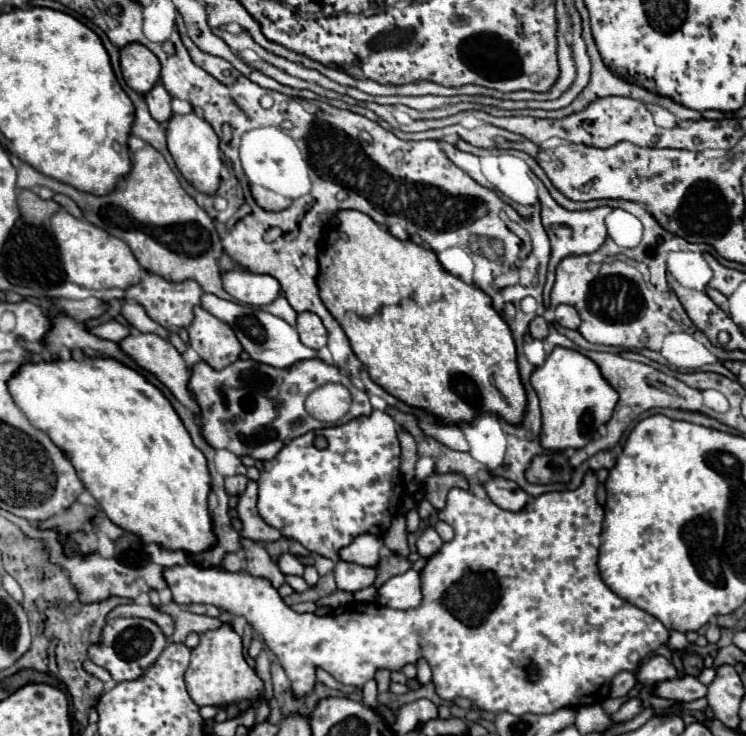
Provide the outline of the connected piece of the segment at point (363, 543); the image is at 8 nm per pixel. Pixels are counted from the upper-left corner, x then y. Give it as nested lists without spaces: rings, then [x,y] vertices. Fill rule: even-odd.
[[[359,535],[349,547],[339,551],[339,557],[361,567],[377,567],[379,551],[383,547],[383,539],[377,535]]]

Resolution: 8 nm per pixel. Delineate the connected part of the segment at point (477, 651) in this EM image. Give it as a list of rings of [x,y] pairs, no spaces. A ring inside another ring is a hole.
[[[587,471],[583,477],[583,483],[575,489],[575,491],[549,491],[543,493],[535,499],[531,499],[521,511],[513,513],[513,511],[505,511],[501,507],[497,507],[493,501],[489,499],[477,499],[473,493],[463,491],[463,489],[451,489],[445,501],[445,507],[437,511],[441,521],[447,521],[453,529],[455,529],[455,537],[447,543],[441,545],[441,549],[431,555],[425,563],[425,567],[421,569],[421,605],[415,609],[407,609],[407,611],[395,611],[395,609],[387,609],[375,603],[349,603],[347,607],[335,609],[329,615],[317,617],[313,613],[295,613],[279,595],[279,591],[271,585],[271,581],[263,579],[263,577],[253,577],[245,571],[237,571],[231,573],[223,567],[201,567],[197,563],[187,563],[183,567],[169,567],[165,569],[165,579],[173,591],[173,601],[179,605],[189,605],[189,603],[209,603],[219,607],[221,611],[227,611],[231,615],[243,617],[265,641],[265,645],[275,653],[279,665],[285,669],[289,681],[291,681],[291,693],[295,699],[305,697],[307,693],[313,691],[315,687],[315,671],[317,667],[323,667],[327,673],[331,673],[337,681],[351,685],[351,687],[363,687],[371,677],[375,677],[377,669],[389,669],[389,671],[401,671],[407,663],[417,665],[419,659],[427,659],[431,671],[433,671],[433,685],[435,685],[435,693],[445,699],[445,701],[453,701],[455,697],[467,697],[471,699],[479,709],[483,711],[507,711],[513,715],[523,715],[523,713],[555,713],[557,709],[563,707],[583,707],[583,705],[593,705],[593,703],[603,703],[609,697],[609,687],[611,687],[611,679],[619,673],[619,671],[635,671],[641,663],[641,659],[645,659],[649,653],[657,651],[661,645],[667,643],[669,639],[669,631],[663,627],[663,623],[659,619],[655,619],[653,615],[641,611],[639,607],[631,605],[629,601],[617,597],[599,577],[599,569],[597,569],[597,555],[599,555],[599,535],[601,535],[601,525],[603,525],[603,507],[597,503],[595,499],[595,489],[597,489],[597,477],[593,471]],[[535,665],[537,669],[537,681],[531,681],[529,677],[529,667]]]

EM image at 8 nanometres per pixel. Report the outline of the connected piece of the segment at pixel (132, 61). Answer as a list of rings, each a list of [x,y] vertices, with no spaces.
[[[129,43],[121,49],[121,71],[125,83],[145,95],[159,83],[161,63],[145,45]]]

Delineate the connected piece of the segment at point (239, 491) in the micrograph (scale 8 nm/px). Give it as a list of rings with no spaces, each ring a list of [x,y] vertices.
[[[233,475],[233,477],[225,477],[225,491],[229,495],[243,495],[245,487],[247,487],[249,479],[245,475]]]

